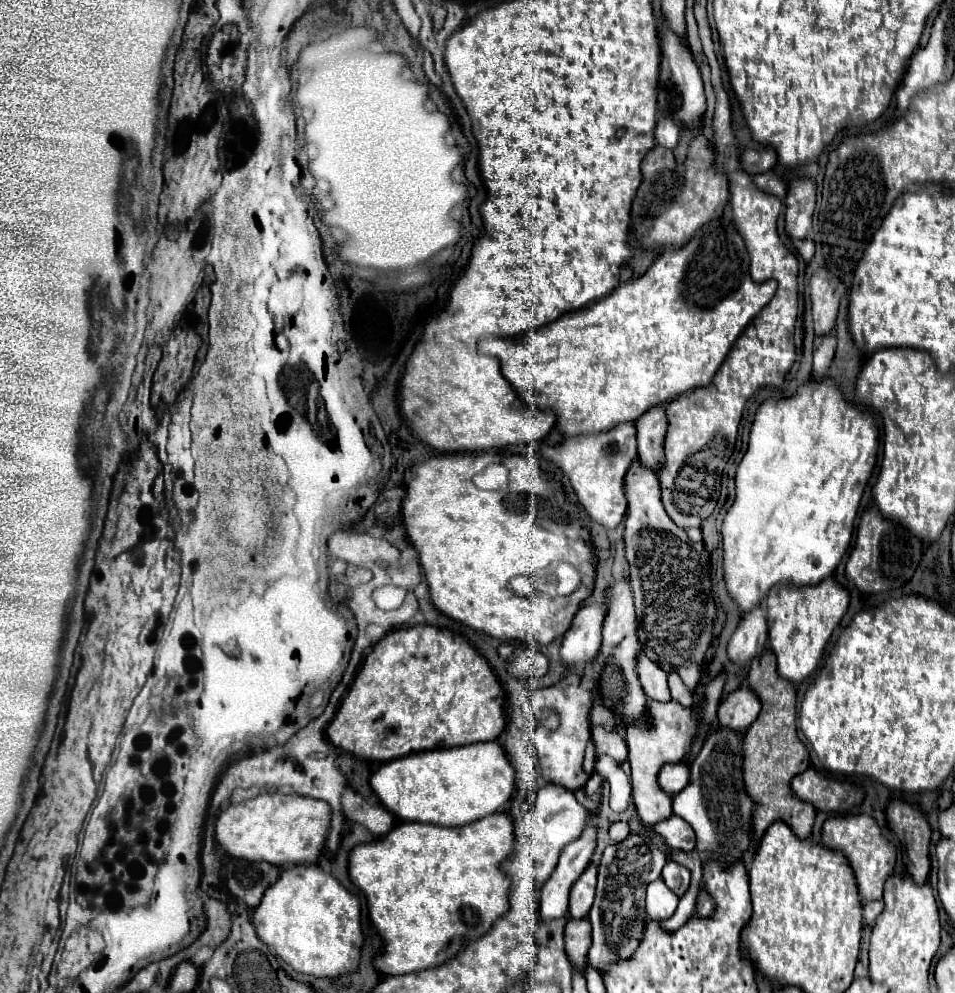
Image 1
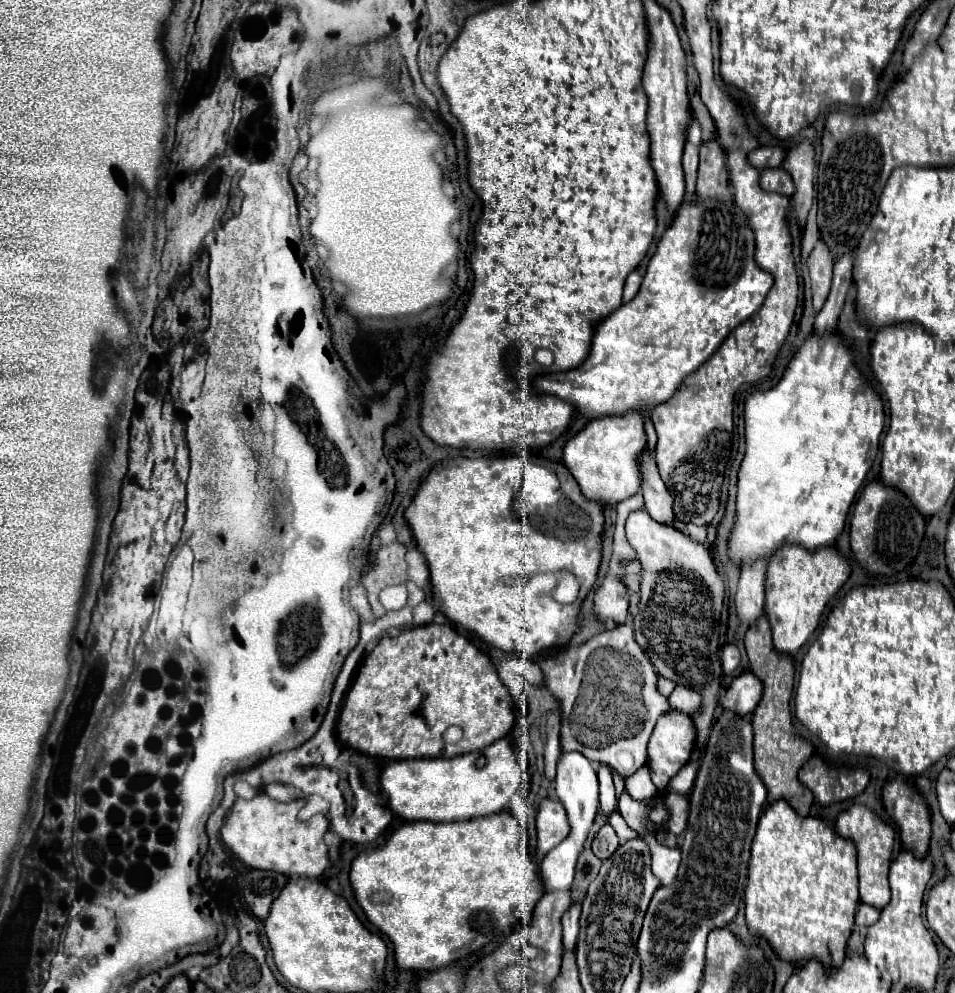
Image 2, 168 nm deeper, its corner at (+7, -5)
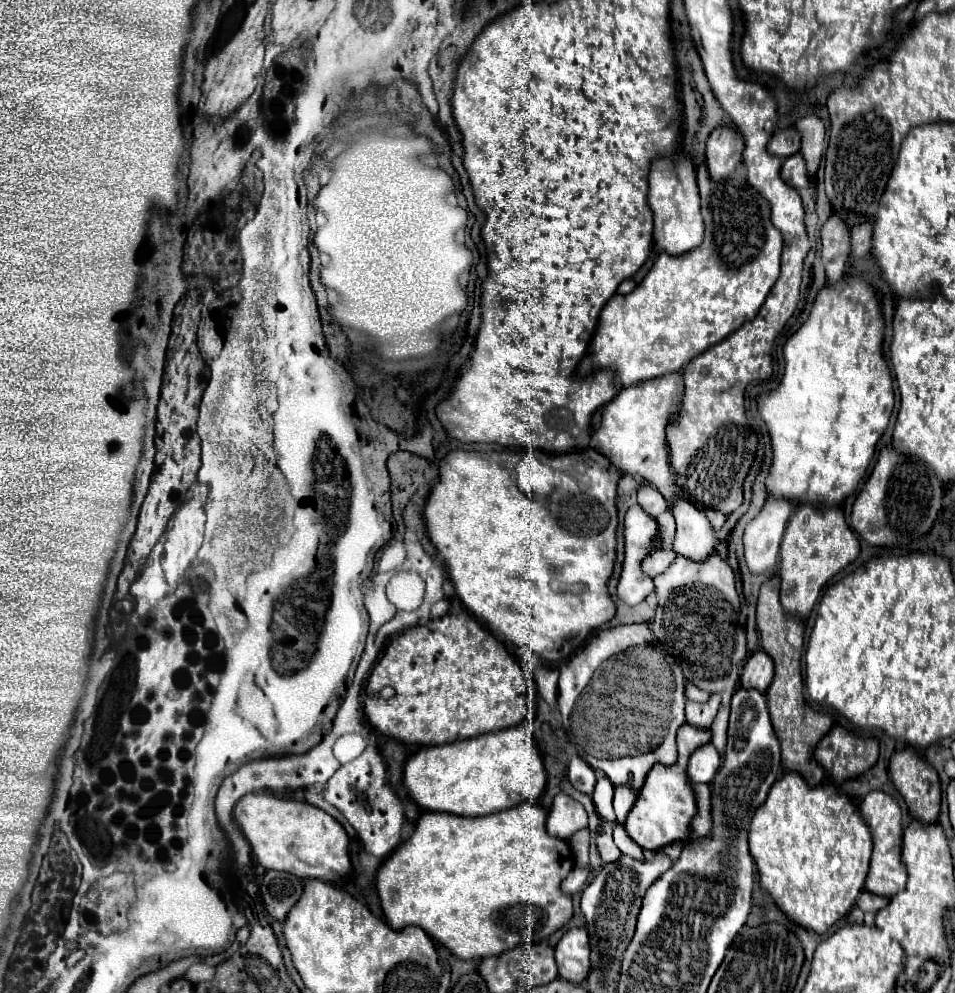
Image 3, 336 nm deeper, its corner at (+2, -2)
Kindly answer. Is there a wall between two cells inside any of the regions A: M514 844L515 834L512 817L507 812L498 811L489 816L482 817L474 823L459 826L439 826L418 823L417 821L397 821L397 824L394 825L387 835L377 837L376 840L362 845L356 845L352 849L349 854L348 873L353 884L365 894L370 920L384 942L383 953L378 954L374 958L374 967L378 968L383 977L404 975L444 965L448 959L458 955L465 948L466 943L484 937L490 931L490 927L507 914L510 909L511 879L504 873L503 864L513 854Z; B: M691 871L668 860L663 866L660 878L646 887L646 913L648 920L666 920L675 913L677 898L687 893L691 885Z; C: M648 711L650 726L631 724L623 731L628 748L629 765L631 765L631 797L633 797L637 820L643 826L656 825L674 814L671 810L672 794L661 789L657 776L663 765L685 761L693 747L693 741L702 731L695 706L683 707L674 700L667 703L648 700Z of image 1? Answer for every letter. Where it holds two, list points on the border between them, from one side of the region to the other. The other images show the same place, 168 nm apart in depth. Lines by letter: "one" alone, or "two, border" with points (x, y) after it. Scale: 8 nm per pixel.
A: one
B: two, border (660, 878), (668, 887), (677, 897)
C: one

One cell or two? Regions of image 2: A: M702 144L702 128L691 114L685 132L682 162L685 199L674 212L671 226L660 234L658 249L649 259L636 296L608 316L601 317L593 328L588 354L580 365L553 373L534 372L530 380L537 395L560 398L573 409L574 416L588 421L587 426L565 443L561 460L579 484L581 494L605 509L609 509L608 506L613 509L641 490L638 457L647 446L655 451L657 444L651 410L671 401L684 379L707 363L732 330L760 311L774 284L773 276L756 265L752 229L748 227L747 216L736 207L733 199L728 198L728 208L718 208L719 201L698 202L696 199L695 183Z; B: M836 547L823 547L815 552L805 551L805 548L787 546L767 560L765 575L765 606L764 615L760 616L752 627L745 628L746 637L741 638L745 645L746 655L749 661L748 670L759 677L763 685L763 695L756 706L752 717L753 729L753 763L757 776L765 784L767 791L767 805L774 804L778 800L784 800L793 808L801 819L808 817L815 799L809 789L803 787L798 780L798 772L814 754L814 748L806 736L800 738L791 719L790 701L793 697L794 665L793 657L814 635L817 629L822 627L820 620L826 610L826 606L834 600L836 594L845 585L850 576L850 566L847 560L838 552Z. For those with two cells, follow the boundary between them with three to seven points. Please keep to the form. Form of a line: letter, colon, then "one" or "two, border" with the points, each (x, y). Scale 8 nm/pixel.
A: two, border (588, 421), (605, 415), (640, 413), (648, 445)
B: two, border (764, 614), (769, 625), (772, 646), (779, 653), (786, 653), (792, 657)

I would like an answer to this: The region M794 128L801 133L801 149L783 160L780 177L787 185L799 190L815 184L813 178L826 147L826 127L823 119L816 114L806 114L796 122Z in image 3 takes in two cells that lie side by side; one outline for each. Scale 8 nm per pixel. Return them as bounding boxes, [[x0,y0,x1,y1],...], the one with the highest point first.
[[794,114,826,177],[780,152,815,190]]

